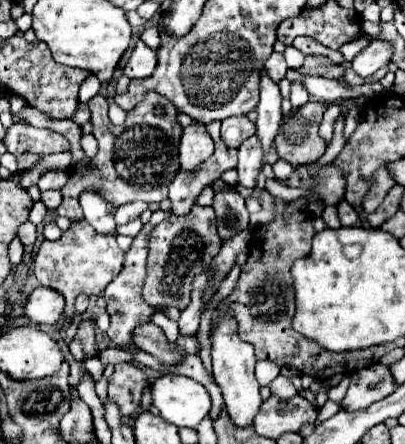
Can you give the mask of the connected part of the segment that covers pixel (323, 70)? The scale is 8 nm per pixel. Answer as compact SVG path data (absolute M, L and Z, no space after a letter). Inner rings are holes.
M307 57L305 59L305 67L299 69L299 73L305 75L319 75L319 77L327 77L327 79L343 79L343 67L331 63L329 59L321 59L321 57Z

